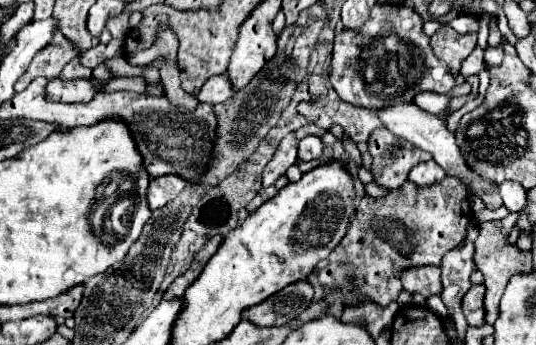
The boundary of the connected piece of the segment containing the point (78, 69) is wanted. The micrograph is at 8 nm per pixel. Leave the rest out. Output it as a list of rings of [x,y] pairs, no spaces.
[[[79,56],[73,58],[73,60],[63,68],[63,72],[61,72],[61,78],[67,78],[67,80],[71,80],[71,78],[89,78],[89,76],[91,76],[91,70],[89,70],[89,68],[83,68],[83,66],[79,64]]]

